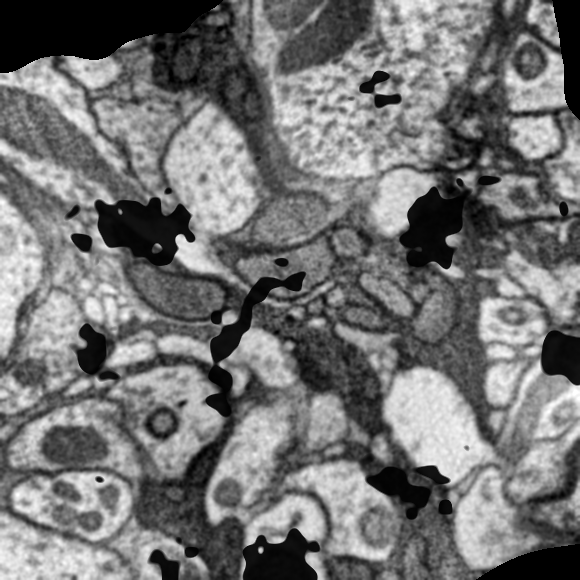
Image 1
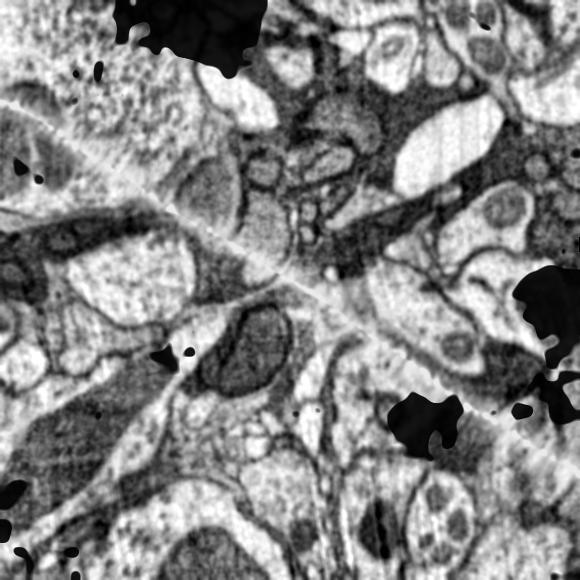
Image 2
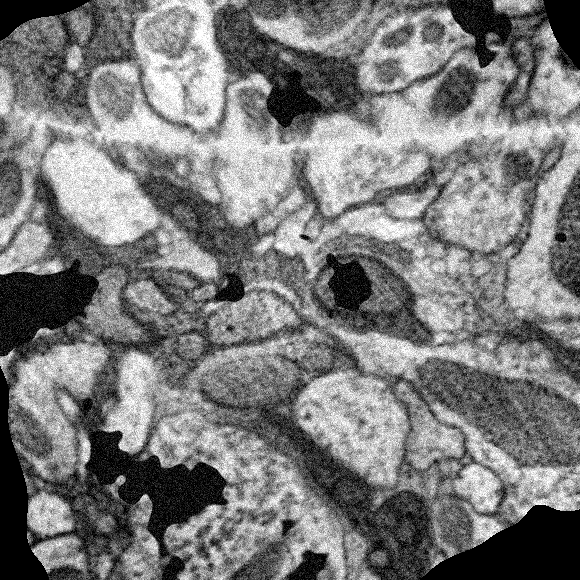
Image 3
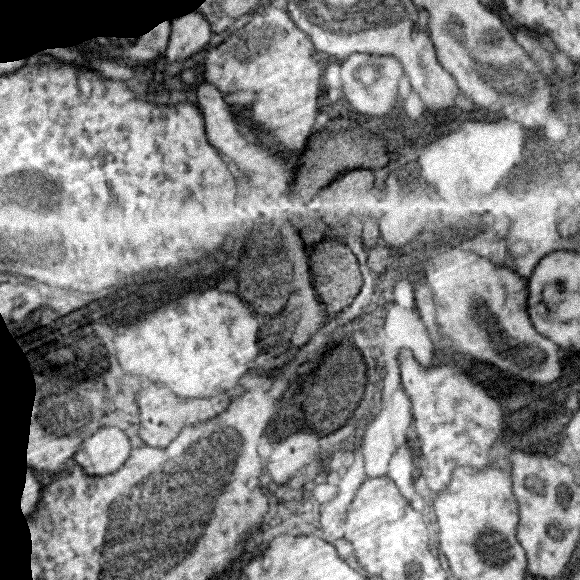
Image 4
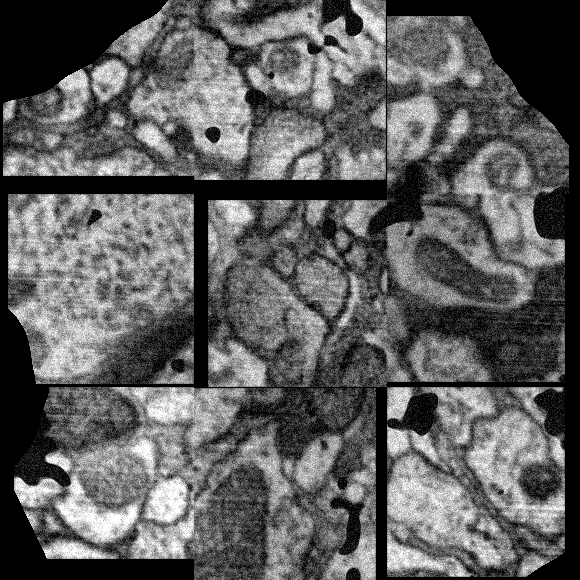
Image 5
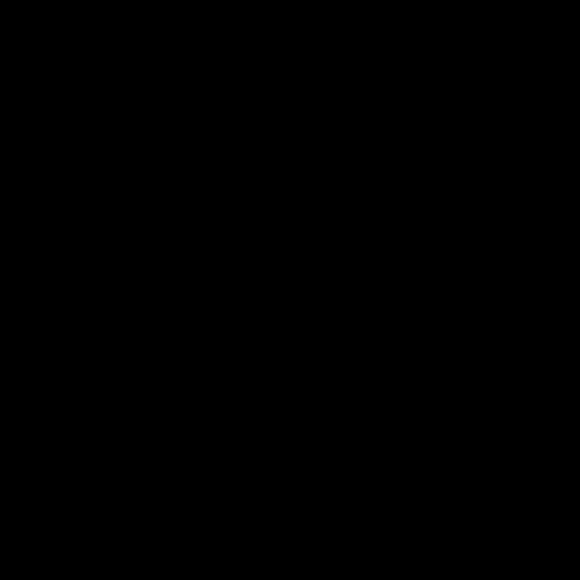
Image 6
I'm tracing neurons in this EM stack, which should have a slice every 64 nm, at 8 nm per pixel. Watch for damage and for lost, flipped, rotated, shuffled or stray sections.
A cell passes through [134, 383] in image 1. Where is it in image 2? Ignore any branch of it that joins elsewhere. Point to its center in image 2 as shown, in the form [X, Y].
[365, 372]

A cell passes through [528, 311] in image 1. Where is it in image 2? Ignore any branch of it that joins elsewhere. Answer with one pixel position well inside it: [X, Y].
[393, 68]

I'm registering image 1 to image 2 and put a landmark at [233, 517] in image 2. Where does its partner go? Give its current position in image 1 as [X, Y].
[16, 299]

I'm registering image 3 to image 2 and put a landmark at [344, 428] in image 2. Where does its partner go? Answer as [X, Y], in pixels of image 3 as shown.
[392, 177]

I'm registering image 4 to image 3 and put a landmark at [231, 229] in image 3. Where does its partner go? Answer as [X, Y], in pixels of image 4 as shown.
[431, 261]

